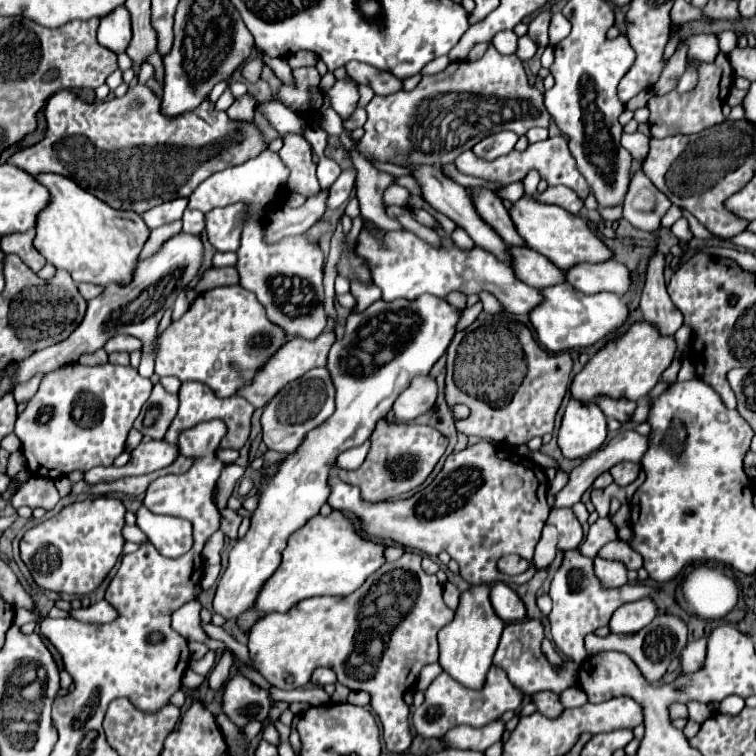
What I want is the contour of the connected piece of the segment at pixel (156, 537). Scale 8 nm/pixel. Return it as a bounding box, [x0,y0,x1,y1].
[136,505,194,557]

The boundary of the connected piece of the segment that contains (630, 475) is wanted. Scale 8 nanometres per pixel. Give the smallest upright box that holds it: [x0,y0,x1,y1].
[610,461,640,485]

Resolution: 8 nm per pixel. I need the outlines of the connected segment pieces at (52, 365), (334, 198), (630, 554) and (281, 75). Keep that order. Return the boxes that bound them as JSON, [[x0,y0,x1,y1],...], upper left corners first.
[[16,233,204,383],[328,171,356,209],[600,541,642,569],[262,53,292,83]]

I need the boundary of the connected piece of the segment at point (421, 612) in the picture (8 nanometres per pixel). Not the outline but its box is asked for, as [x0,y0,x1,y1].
[248,551,454,753]

